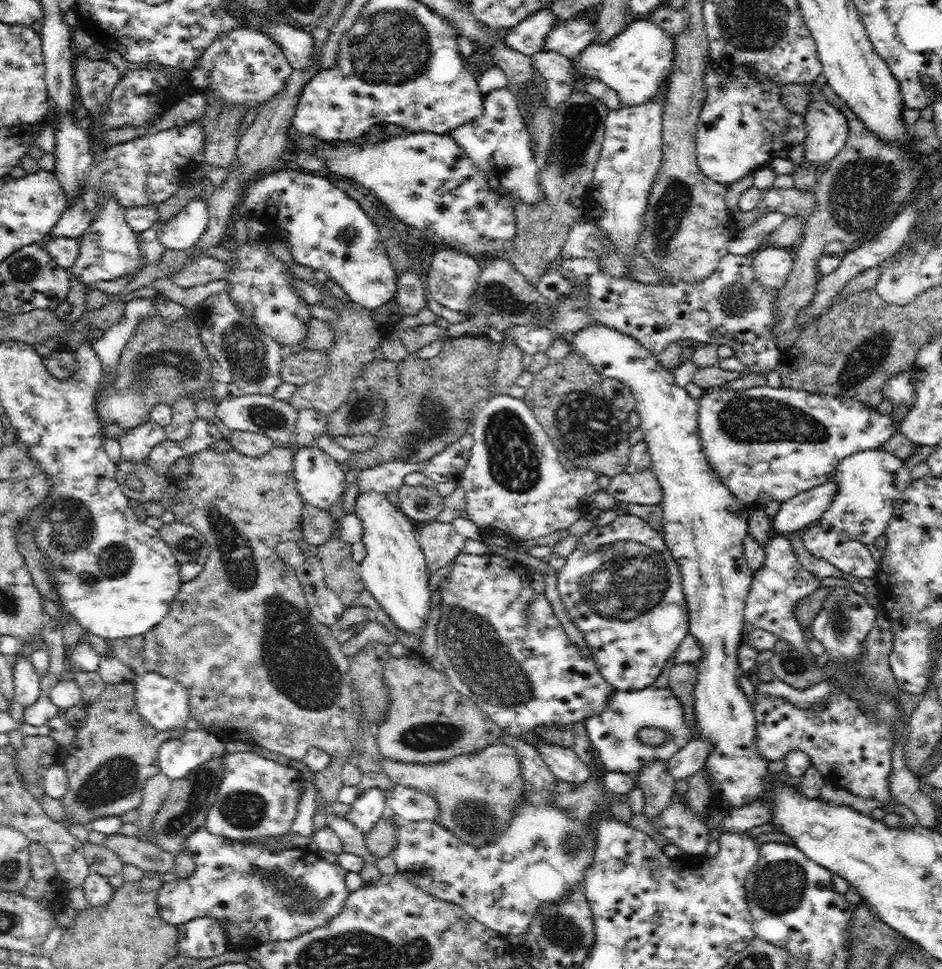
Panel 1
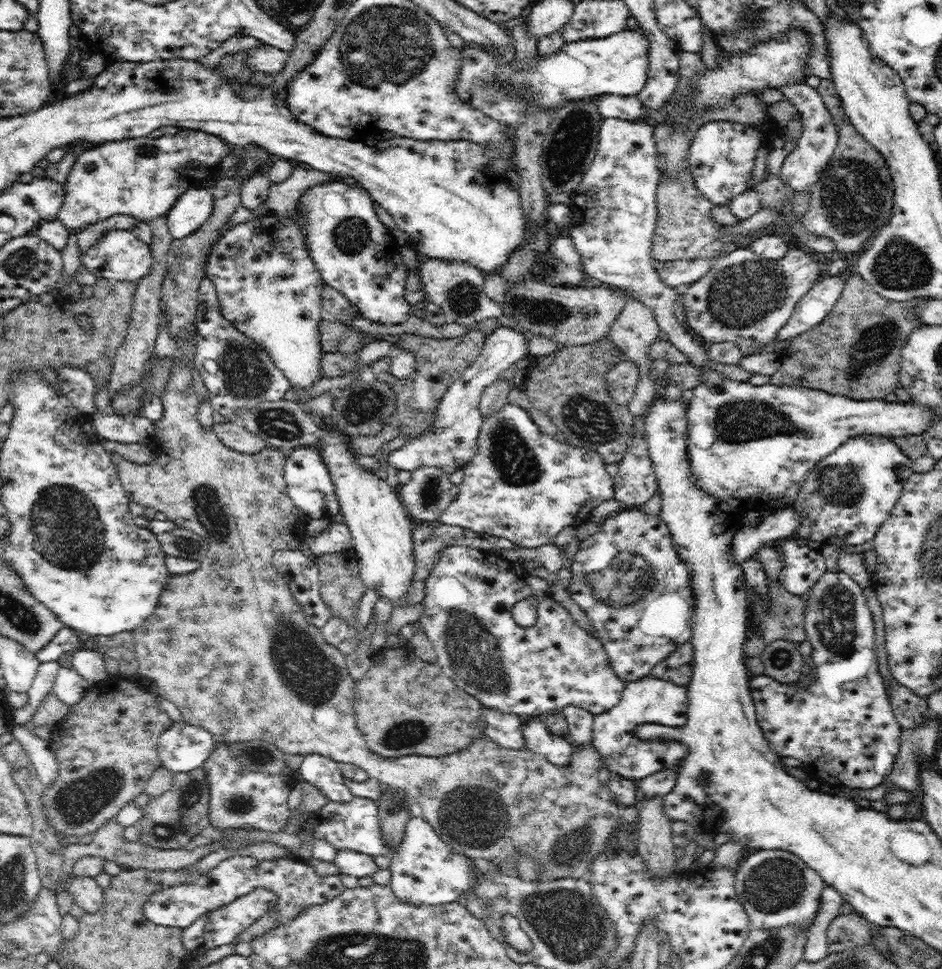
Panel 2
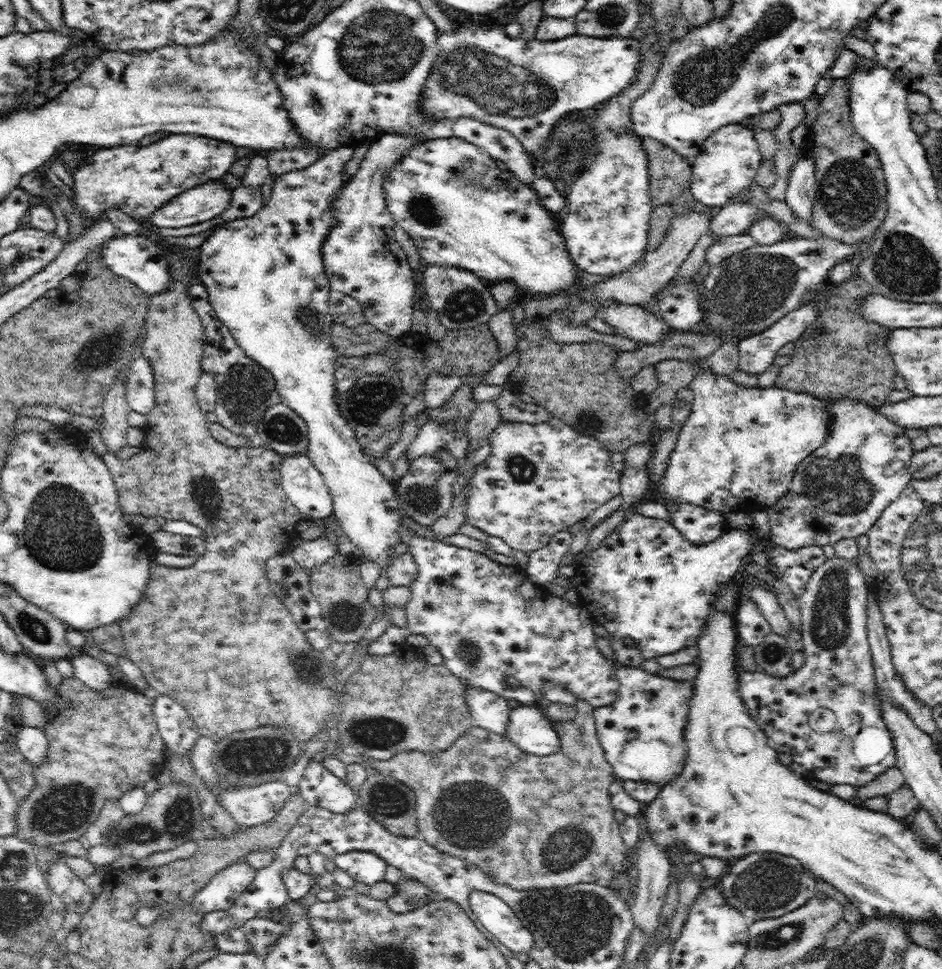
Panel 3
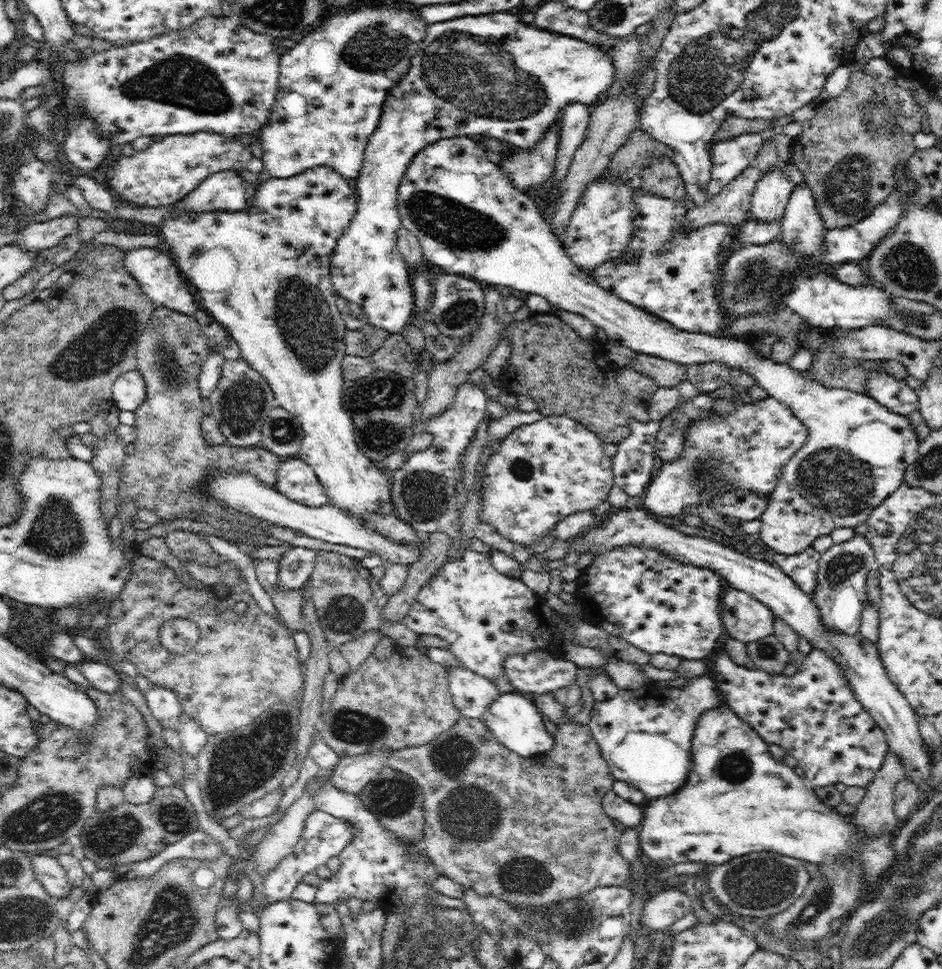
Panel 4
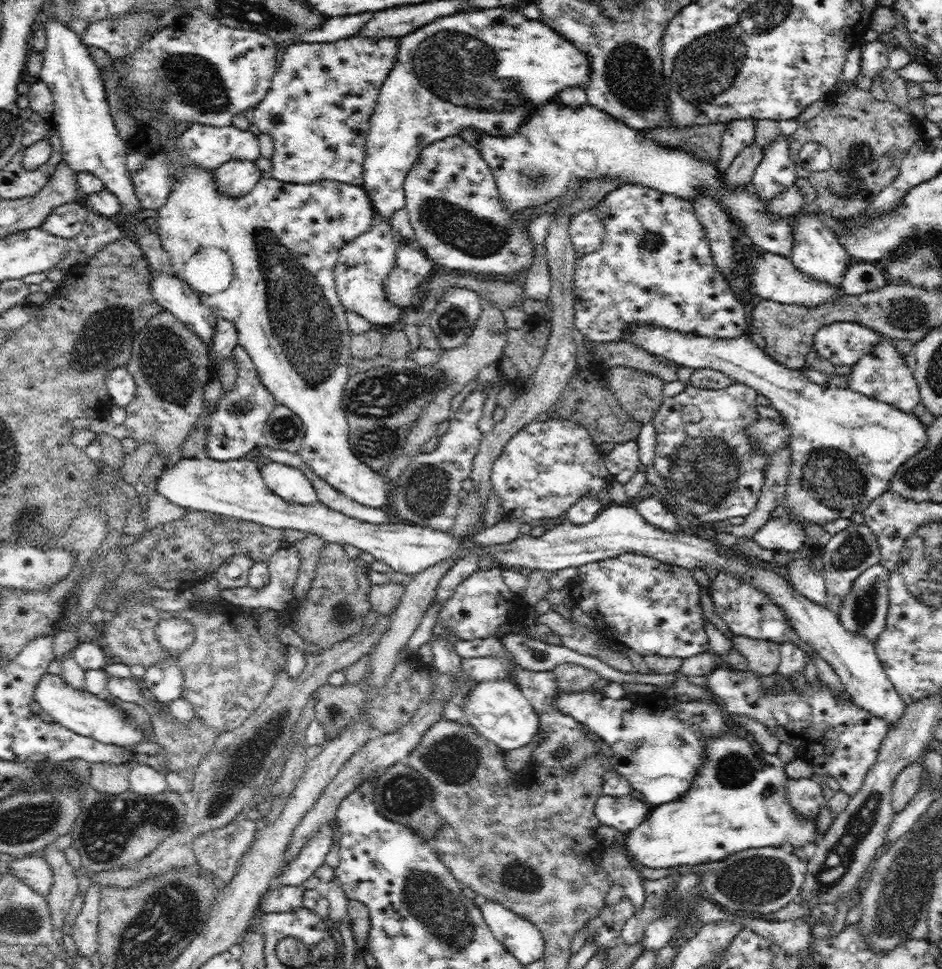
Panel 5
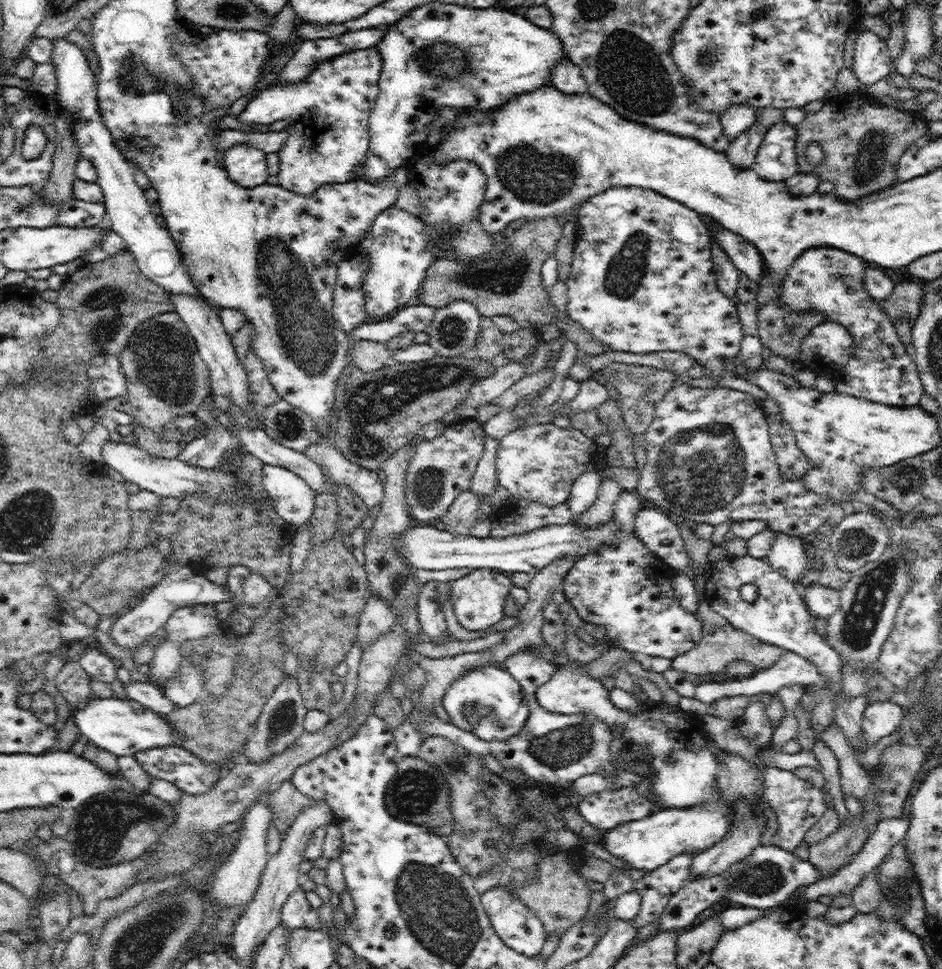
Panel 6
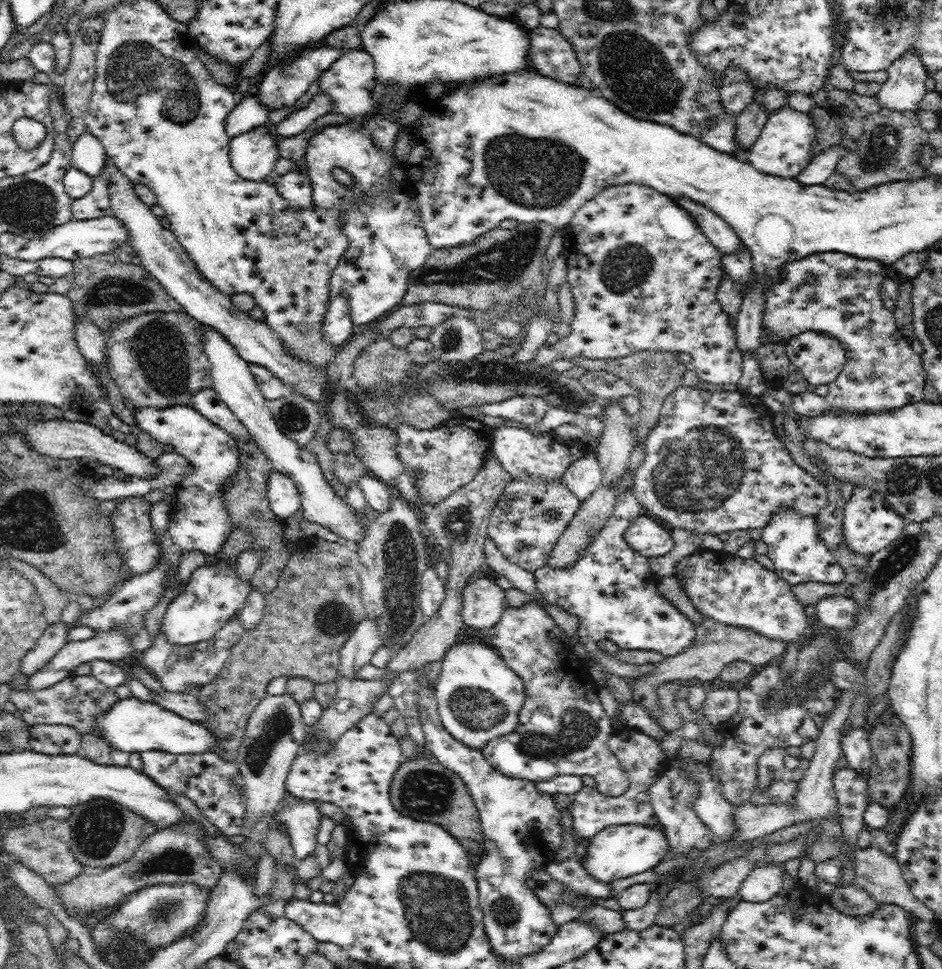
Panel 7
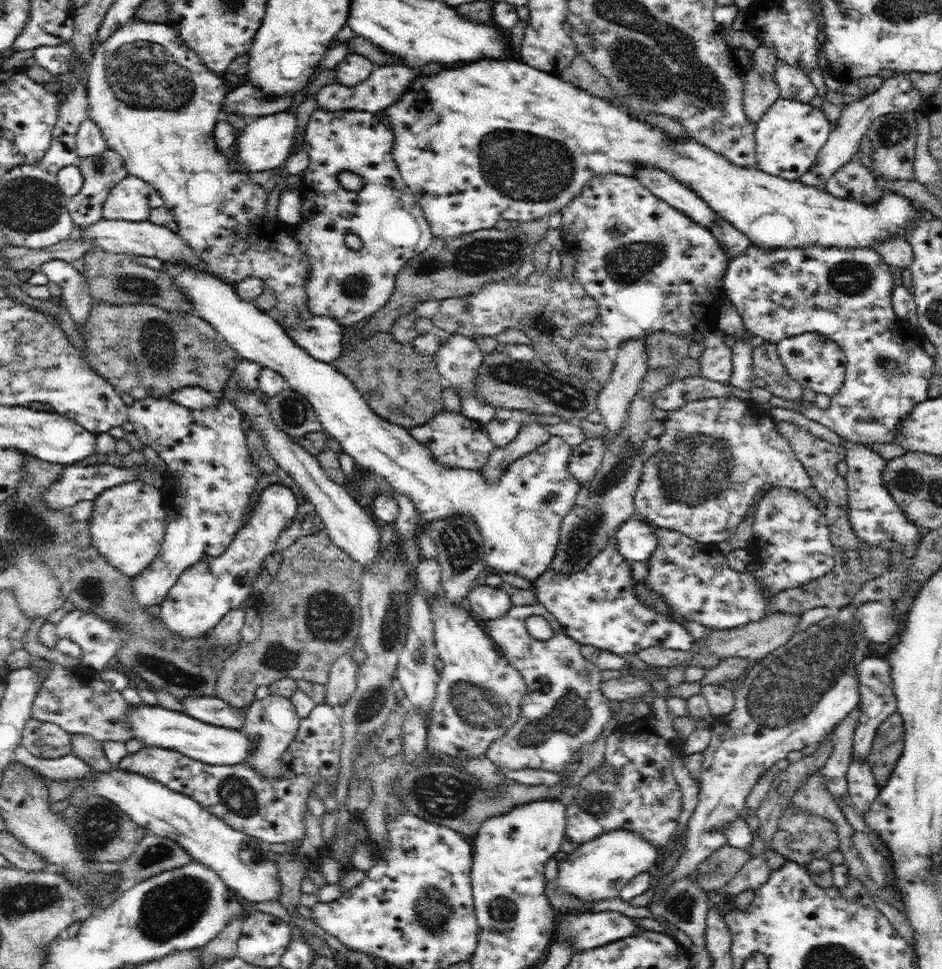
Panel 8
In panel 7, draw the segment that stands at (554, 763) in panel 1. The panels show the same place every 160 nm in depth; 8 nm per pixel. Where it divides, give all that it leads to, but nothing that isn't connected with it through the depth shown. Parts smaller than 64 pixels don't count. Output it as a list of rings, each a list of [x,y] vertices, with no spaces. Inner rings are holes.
[[[461,634],[454,646],[446,650],[441,660],[442,671],[435,685],[437,711],[446,731],[473,749],[482,750],[490,741],[510,734],[519,726],[519,714],[527,699],[525,683],[510,669],[504,659],[486,640]]]

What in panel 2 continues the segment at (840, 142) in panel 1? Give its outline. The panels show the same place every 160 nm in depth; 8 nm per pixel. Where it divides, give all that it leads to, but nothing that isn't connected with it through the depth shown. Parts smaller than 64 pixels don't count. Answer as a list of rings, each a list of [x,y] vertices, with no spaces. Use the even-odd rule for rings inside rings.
[[[806,82],[786,85],[777,88],[785,98],[792,101],[798,109],[799,116],[803,126],[803,132],[796,141],[796,148],[788,153],[781,166],[779,176],[787,184],[788,188],[792,188],[792,192],[811,192],[816,186],[817,180],[821,177],[824,167],[838,144],[838,129],[836,123],[832,120],[832,115],[824,105],[824,99],[818,92],[817,88],[810,87]]]

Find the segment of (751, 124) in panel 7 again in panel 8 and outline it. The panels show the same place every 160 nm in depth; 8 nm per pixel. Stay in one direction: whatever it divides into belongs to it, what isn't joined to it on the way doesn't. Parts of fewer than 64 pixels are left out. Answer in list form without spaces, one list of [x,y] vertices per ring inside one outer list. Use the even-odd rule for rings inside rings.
[[[753,68],[744,77],[744,112],[748,120],[757,123],[779,97],[779,88],[774,76],[763,76]]]

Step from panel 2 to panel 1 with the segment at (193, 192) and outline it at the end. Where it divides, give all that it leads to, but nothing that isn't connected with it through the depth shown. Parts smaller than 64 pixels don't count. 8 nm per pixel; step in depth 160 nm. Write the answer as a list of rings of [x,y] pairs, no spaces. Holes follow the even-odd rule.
[[[194,198],[168,222],[157,228],[158,240],[171,250],[190,250],[208,228],[209,210],[207,201]]]

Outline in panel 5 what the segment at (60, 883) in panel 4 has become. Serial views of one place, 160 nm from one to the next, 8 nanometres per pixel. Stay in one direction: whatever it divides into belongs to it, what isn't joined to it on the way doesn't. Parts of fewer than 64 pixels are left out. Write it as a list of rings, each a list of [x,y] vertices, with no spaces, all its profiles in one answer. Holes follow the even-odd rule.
[[[26,855],[17,857],[16,860],[7,862],[8,871],[14,873],[22,883],[26,884],[32,891],[46,897],[52,889],[53,873],[48,861],[43,857]]]

